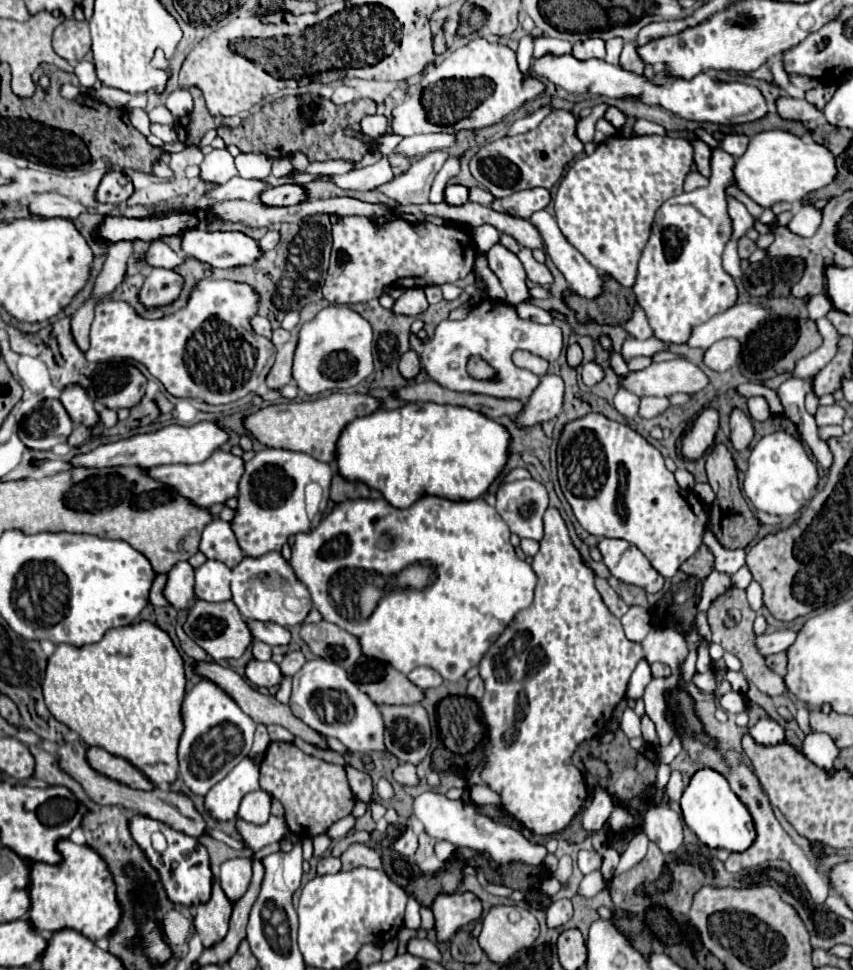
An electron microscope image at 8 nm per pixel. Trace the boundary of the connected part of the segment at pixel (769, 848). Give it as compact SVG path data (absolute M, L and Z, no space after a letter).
M724 751L724 753L722 753L722 761L724 761L724 763L728 765L728 769L730 769L730 773L728 773L728 777L726 777L728 783L730 783L730 789L732 789L732 791L738 795L738 799L748 807L748 811L750 811L750 815L752 815L752 819L754 819L754 827L756 827L756 839L754 839L754 843L752 843L746 851L742 851L742 853L730 853L730 857L726 859L726 869L728 869L730 873L736 873L736 871L746 869L746 867L756 867L756 865L760 865L760 863L764 863L764 861L784 859L784 861L790 863L790 867L792 867L792 869L800 875L800 879L806 883L812 899L814 899L816 903L824 903L824 899L826 899L826 895L828 895L828 891L830 891L826 877L820 875L820 873L814 869L814 865L810 863L810 859L806 857L806 853L804 853L804 851L792 841L792 837L782 829L780 821L776 819L776 815L774 815L774 811L772 811L772 805L770 805L770 801L768 801L768 795L762 791L756 773L744 763L742 753L738 753L738 751Z

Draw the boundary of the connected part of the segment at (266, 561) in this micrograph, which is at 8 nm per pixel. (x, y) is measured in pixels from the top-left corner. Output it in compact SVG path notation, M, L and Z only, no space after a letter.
M266 553L264 557L244 557L240 565L232 569L232 601L240 609L242 617L278 623L282 627L300 625L312 609L308 589L296 579L290 563L280 553Z

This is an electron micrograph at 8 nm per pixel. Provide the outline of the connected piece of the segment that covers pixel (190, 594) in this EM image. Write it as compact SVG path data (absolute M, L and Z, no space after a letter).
M180 561L168 571L168 581L162 593L170 607L178 611L190 607L194 601L194 569L188 561Z

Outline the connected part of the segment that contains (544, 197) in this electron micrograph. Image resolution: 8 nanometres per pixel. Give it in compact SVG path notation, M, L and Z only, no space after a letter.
M534 187L534 189L524 189L518 193L512 193L504 199L496 199L492 207L500 213L508 213L512 217L520 219L530 219L532 213L544 209L552 201L552 195L544 187Z

